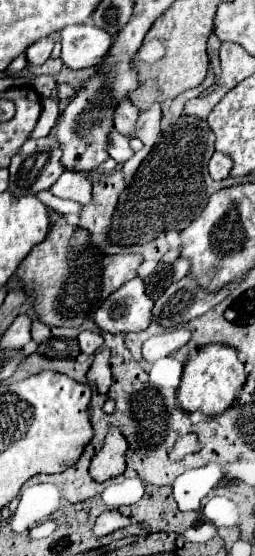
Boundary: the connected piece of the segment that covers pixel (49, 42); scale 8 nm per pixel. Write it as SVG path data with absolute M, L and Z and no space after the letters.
M48 35L48 37L42 37L38 39L36 43L32 43L26 51L26 57L32 65L42 65L44 61L48 61L50 53L52 53L52 47L54 47L54 37Z

